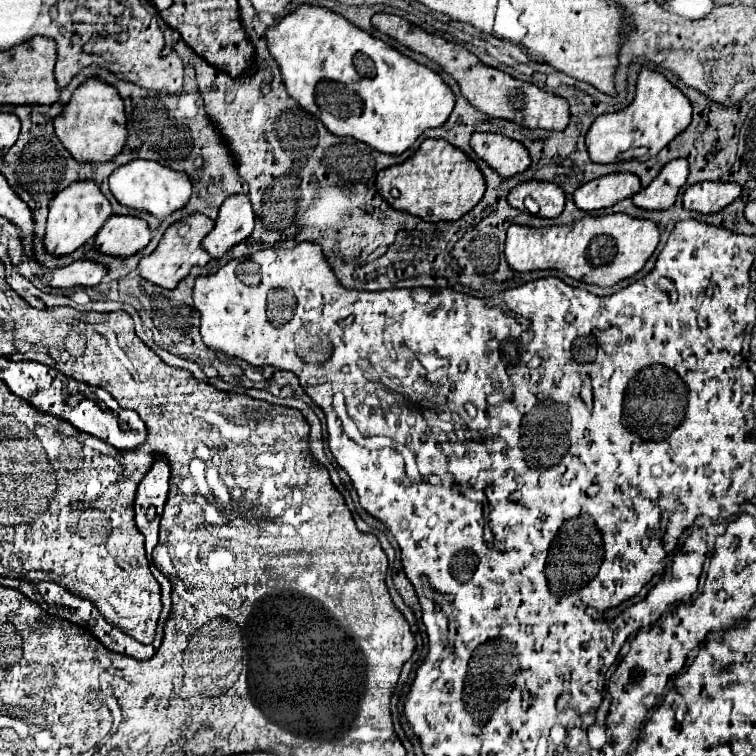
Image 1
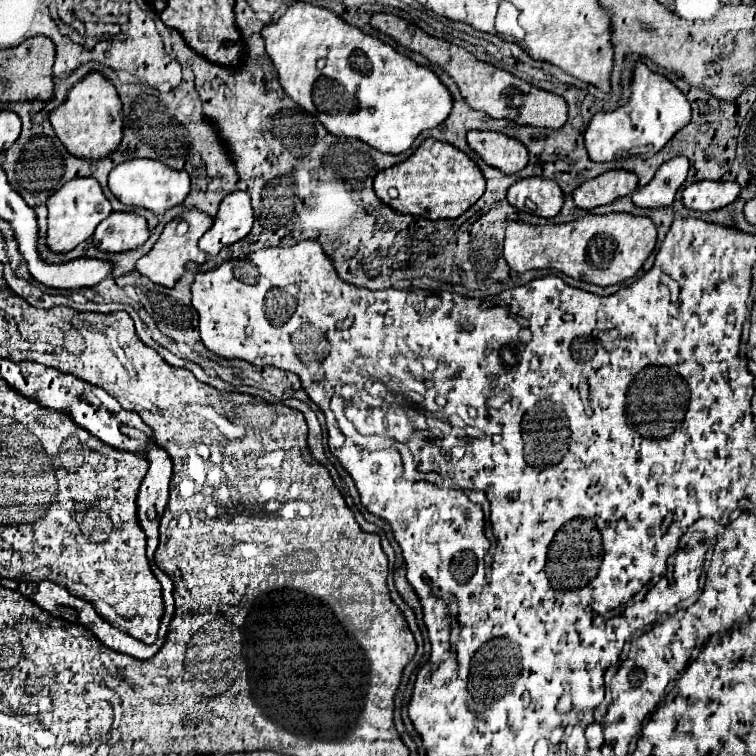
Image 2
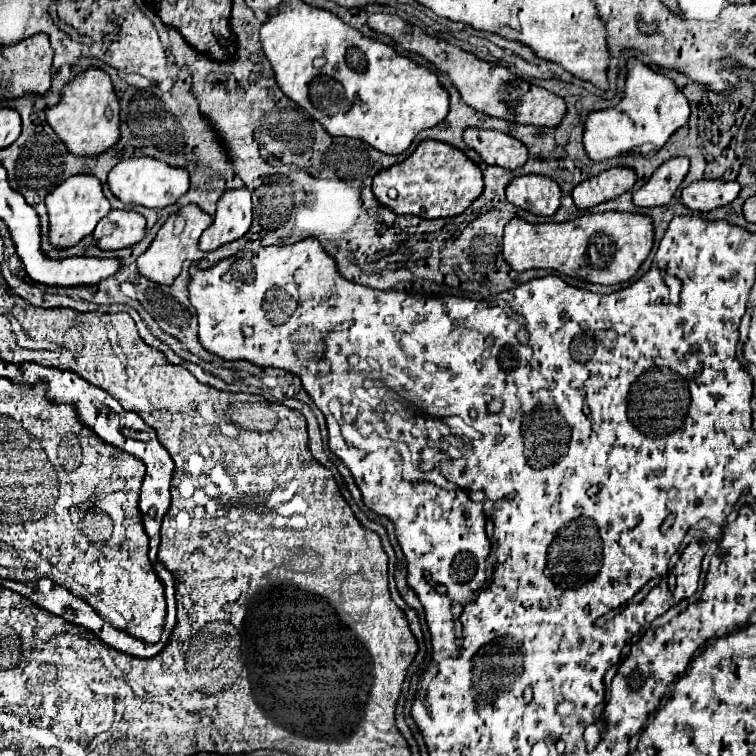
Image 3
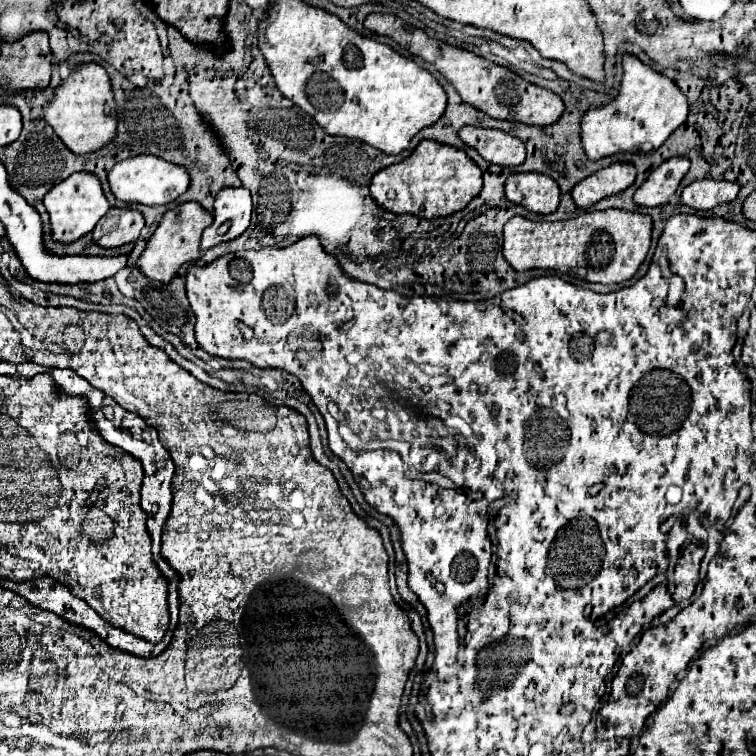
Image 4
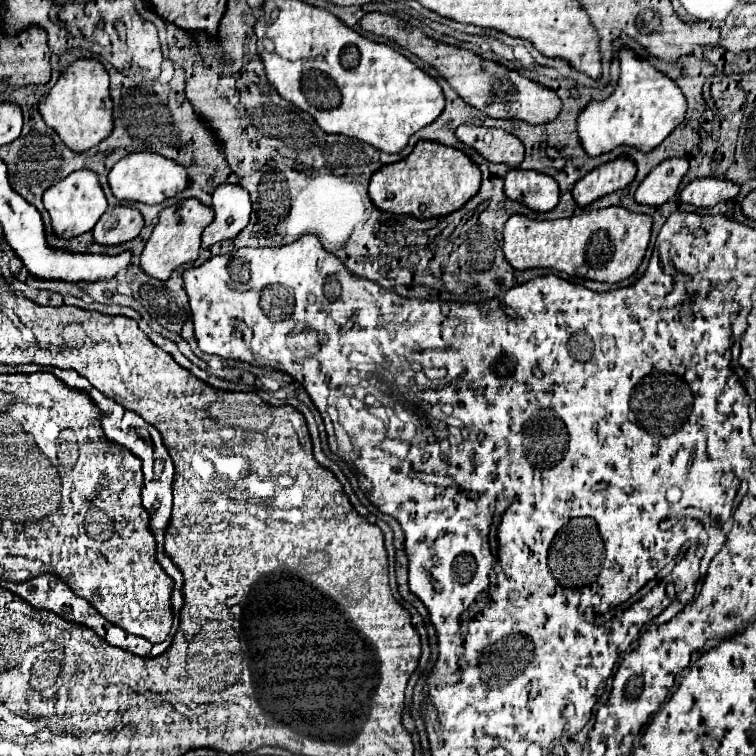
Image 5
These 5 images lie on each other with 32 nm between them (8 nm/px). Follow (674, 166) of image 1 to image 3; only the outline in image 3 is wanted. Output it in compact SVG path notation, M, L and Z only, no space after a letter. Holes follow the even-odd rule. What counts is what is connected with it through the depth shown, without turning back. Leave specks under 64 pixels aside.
M672 158L664 162L640 190L632 192L634 204L644 208L670 204L686 174L688 174L688 158Z

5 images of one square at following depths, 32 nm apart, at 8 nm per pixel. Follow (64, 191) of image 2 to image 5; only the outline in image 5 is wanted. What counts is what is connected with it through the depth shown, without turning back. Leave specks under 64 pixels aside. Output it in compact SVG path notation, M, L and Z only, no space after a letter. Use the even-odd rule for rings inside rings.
M88 170L72 172L72 176L66 176L64 180L54 184L52 188L48 188L48 192L44 192L42 200L44 200L44 208L50 214L52 230L60 238L76 238L84 232L90 232L108 208L106 196L98 184L98 176Z

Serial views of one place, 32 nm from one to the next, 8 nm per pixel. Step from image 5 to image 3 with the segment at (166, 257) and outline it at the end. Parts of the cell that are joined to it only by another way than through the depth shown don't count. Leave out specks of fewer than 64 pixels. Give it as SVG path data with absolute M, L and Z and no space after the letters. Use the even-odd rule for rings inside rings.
M184 206L178 214L172 214L166 224L160 228L156 240L152 242L152 246L138 258L138 272L142 276L146 276L148 280L156 282L156 284L166 284L170 286L174 282L174 278L182 272L182 264L184 262L200 262L206 254L198 250L198 240L202 236L202 232L212 224L212 216L208 216L206 212L200 212L200 208L196 206ZM178 222L184 222L184 230L178 232L176 226Z

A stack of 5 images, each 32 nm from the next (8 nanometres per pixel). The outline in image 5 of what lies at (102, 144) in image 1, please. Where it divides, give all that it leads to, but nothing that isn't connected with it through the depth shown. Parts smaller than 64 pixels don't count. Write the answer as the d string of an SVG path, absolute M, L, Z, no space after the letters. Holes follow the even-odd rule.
M78 60L66 74L60 76L60 82L50 90L50 94L40 104L40 114L44 122L56 130L62 142L74 152L86 152L106 140L114 130L112 118L112 98L110 98L110 80L108 72L98 60Z

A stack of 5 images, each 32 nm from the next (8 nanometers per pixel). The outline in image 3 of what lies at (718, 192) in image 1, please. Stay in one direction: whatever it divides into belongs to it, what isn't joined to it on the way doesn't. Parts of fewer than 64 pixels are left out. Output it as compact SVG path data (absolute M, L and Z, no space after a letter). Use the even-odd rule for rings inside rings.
M698 180L692 182L682 190L682 202L690 210L710 212L718 206L730 204L740 192L738 182L724 182L724 180Z

